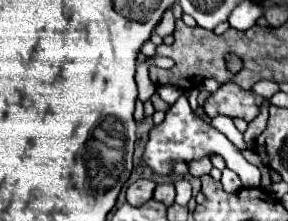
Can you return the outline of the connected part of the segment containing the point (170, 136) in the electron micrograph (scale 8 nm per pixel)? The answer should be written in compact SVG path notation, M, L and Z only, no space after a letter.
M182 93L180 99L166 111L164 123L158 125L158 127L154 127L154 129L150 131L150 139L148 139L146 151L144 151L144 161L146 161L156 173L166 175L166 173L172 171L172 163L174 163L174 161L184 161L184 163L188 163L188 161L202 159L204 155L212 155L212 153L218 153L218 155L224 157L226 167L232 169L234 173L238 173L242 181L246 181L246 183L242 183L244 187L248 187L248 189L260 187L260 169L254 167L254 165L250 165L250 163L244 159L244 155L242 155L222 133L218 133L216 129L210 127L210 123L206 123L204 119L200 119L198 115L194 115L194 111L192 111L190 105L188 105L188 97Z

